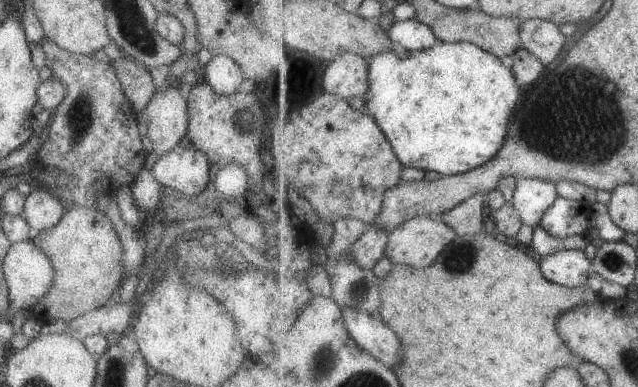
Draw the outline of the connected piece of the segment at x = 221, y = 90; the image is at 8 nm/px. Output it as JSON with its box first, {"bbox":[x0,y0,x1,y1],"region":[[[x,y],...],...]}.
{"bbox":[200,55,245,95],"region":[[[225,55],[212,56],[201,68],[200,79],[207,82],[219,95],[233,95],[244,88],[245,80],[239,65]]]}

